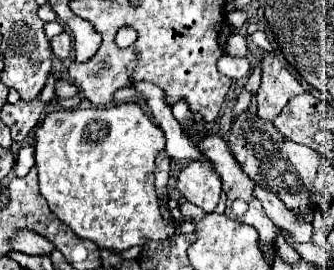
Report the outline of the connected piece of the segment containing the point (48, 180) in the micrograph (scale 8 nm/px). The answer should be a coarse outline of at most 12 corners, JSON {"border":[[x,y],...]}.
{"border":[[138,103],[48,113],[40,195],[78,237],[168,239]]}

